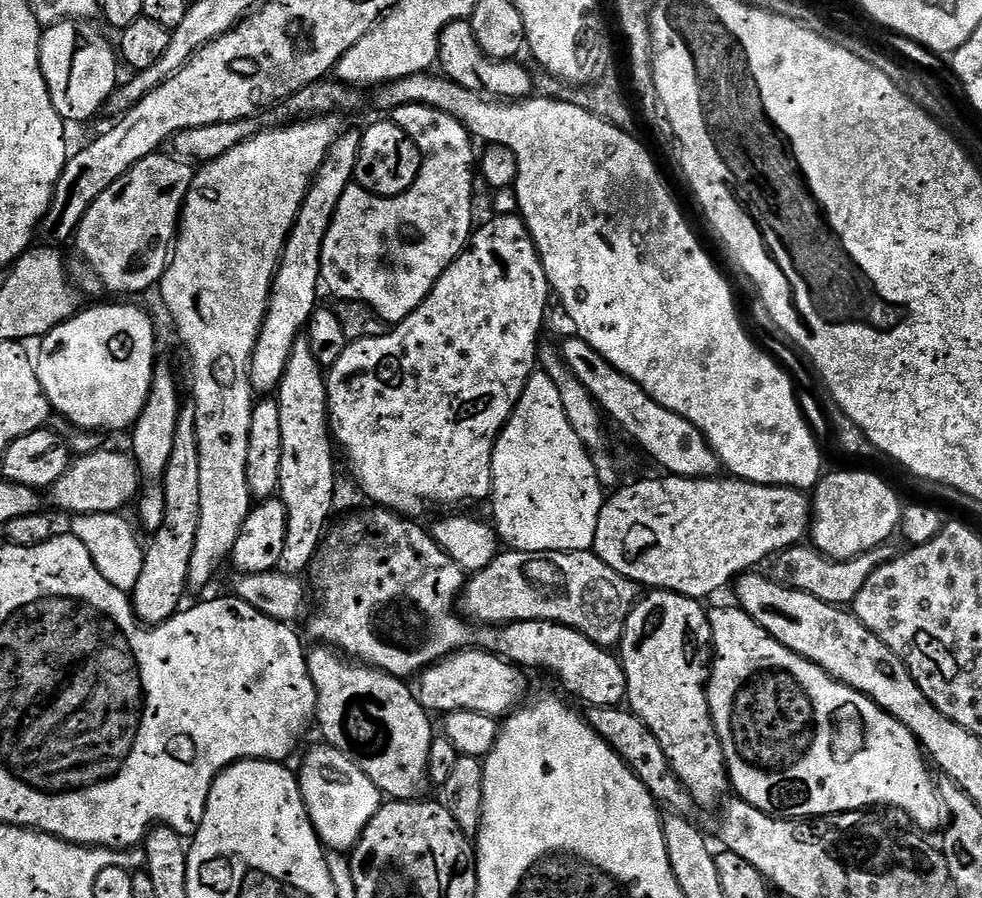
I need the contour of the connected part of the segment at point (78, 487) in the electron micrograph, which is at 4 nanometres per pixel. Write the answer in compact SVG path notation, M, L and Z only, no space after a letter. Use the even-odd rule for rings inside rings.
M88 452L85 456L77 455L66 474L62 474L62 478L58 478L58 482L52 485L52 504L67 514L77 516L120 512L136 495L136 499L141 495L140 479L140 466L129 453L128 456L124 452Z

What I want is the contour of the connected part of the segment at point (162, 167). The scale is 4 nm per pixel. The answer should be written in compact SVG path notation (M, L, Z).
M157 154L142 158L122 178L118 178L86 210L76 227L74 245L80 251L88 268L112 292L144 292L147 288L155 289L168 269L170 253L180 222L180 212L184 209L184 199L192 185L194 168L187 159L175 155Z

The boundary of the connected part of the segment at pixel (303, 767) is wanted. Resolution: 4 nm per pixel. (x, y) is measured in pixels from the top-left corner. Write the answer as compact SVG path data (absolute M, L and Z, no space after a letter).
M319 742L304 756L298 767L298 779L310 822L325 849L341 854L351 853L362 838L362 830L370 826L370 818L378 814L382 794L362 770L342 750Z

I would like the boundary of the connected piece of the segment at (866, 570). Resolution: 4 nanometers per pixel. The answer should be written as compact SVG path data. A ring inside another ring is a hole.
M891 543L879 544L877 548L871 548L869 552L863 552L860 556L849 560L831 560L830 557L822 555L811 546L785 548L775 557L774 563L776 563L777 572L775 575L778 577L779 583L802 590L822 602L848 606L858 598L858 590L862 590L862 586L866 586L866 578L870 578L870 574L874 574L874 570L878 570L878 566L890 562L898 555L897 549L892 549L892 547Z

